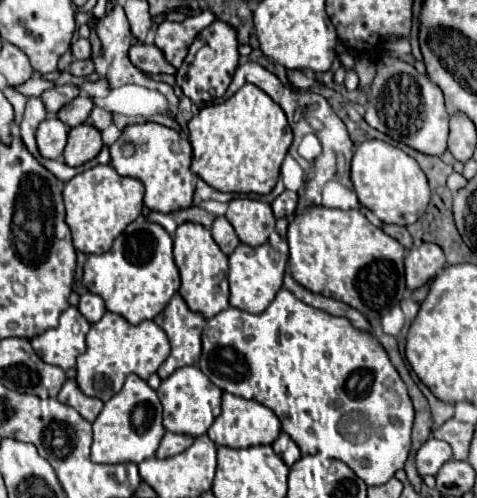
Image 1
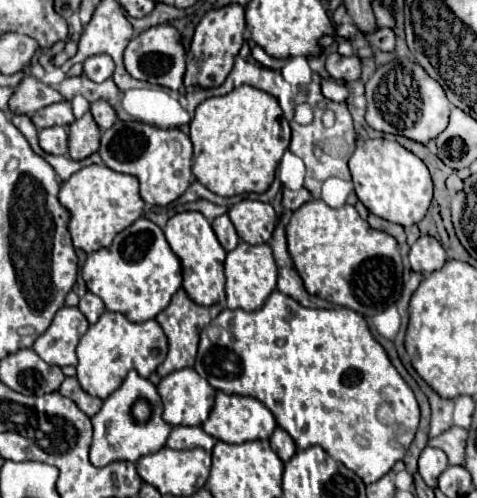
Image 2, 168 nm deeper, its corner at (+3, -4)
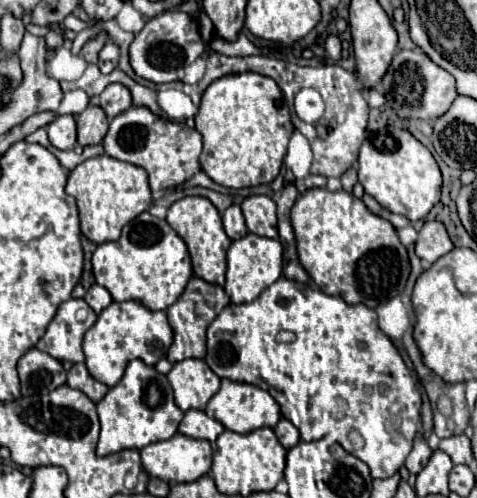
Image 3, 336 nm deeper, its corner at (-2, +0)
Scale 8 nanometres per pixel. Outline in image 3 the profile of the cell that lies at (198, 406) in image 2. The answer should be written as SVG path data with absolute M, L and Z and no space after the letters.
M182 360L182 364L174 364L168 372L168 382L174 390L176 406L186 410L204 410L208 400L218 392L220 378L210 372L204 360Z

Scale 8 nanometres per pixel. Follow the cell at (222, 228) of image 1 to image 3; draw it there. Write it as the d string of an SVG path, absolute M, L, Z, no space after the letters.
M232 204L224 214L222 214L222 222L224 222L224 230L228 234L230 240L238 240L242 236L248 234L248 228L244 224L244 216L238 204Z

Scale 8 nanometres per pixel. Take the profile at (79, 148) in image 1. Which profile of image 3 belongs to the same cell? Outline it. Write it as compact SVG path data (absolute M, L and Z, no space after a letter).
M88 104L86 110L78 116L78 144L94 146L100 144L108 132L108 118L100 106Z

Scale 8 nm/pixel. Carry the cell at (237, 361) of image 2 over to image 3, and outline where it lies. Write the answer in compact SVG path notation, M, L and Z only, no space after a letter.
M280 278L276 280L270 288L266 288L254 302L250 304L228 304L216 318L214 322L208 326L208 354L204 358L204 362L208 364L208 368L218 376L218 378L228 378L234 382L246 382L246 384L254 384L260 386L268 392L272 392L274 400L280 404L282 408L282 416L286 420L290 420L302 440L312 442L312 440L320 440L320 438L332 438L334 442L338 442L348 454L360 458L368 468L372 478L390 478L394 472L398 472L398 468L404 464L406 456L412 450L414 438L418 434L418 426L420 426L420 410L422 410L422 396L414 384L414 378L410 374L410 370L406 368L404 360L400 358L396 346L392 344L392 340L378 328L376 322L376 312L372 308L366 308L364 304L346 304L342 298L338 296L328 296L324 292L320 292L314 284L294 284L294 280L286 280Z

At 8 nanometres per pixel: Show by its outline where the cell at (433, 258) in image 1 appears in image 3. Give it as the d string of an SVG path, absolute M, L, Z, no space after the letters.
M426 222L418 232L416 240L416 256L434 264L438 258L448 254L454 248L450 242L446 228L440 222Z

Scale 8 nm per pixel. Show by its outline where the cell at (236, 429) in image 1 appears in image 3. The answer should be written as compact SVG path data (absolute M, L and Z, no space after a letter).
M222 380L220 390L210 398L210 404L206 406L206 414L218 420L226 430L232 430L238 434L248 434L258 428L274 428L282 418L280 406L266 390L244 382L232 382L232 380Z

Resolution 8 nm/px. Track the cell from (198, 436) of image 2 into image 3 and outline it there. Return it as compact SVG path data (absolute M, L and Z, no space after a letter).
M190 410L184 414L178 426L178 432L188 438L202 438L202 440L214 442L224 432L224 426L202 410Z

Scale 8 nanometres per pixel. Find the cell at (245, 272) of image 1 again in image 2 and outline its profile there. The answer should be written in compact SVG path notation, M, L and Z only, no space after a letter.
M239 242L239 246L231 252L227 252L225 258L225 296L229 308L241 308L241 310L257 310L261 304L269 298L269 294L277 286L277 264L271 252L269 244L257 244L251 246L247 242Z

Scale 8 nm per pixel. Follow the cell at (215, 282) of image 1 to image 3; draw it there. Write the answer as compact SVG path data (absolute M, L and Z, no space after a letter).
M186 196L182 200L176 200L168 208L166 222L186 242L188 252L192 256L194 276L202 278L210 284L224 286L226 284L226 250L232 242L230 242L230 238L226 236L226 232L222 228L222 220L220 220L220 214L214 208L214 204L206 198L200 198L200 196Z

